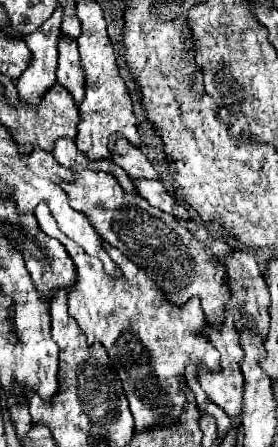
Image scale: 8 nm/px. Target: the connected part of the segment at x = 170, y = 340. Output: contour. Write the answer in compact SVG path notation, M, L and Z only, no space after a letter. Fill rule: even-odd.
M45 202L35 208L35 218L47 236L57 238L65 246L75 264L77 280L67 294L69 314L77 320L89 340L99 340L107 348L107 354L123 382L125 396L135 418L135 428L149 430L153 426L177 422L185 402L181 388L185 364L189 360L195 364L205 362L211 370L219 370L219 352L211 346L211 342L207 342L205 336L199 334L205 324L199 298L191 298L185 306L175 306L169 296L163 294L155 282L151 282L145 270L103 240L103 248L121 270L121 276L115 278L103 270L103 262L99 258L85 254L81 246L75 246L75 242L71 242L57 228L57 222Z

